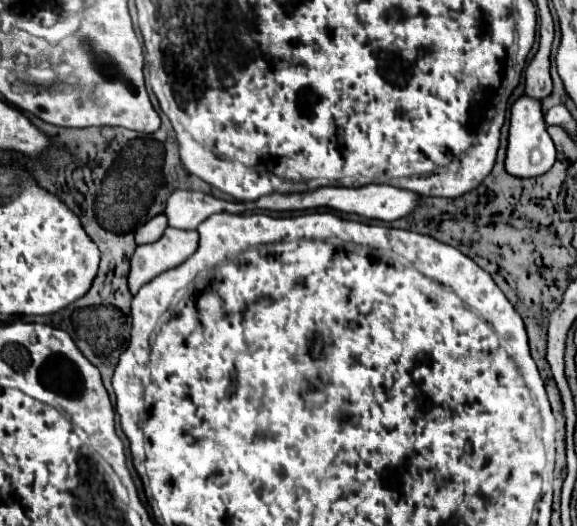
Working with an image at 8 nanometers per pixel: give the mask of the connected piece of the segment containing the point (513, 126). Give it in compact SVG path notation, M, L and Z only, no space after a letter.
M522 94L510 108L510 136L506 154L506 172L518 178L534 178L550 170L556 162L556 148L546 132L546 122L542 114L542 102Z

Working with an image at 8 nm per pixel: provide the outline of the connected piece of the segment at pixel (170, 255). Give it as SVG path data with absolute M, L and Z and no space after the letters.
M168 228L160 240L138 246L130 260L130 292L136 294L140 286L154 280L158 274L180 266L186 258L190 258L196 252L196 248L198 232L178 228Z

